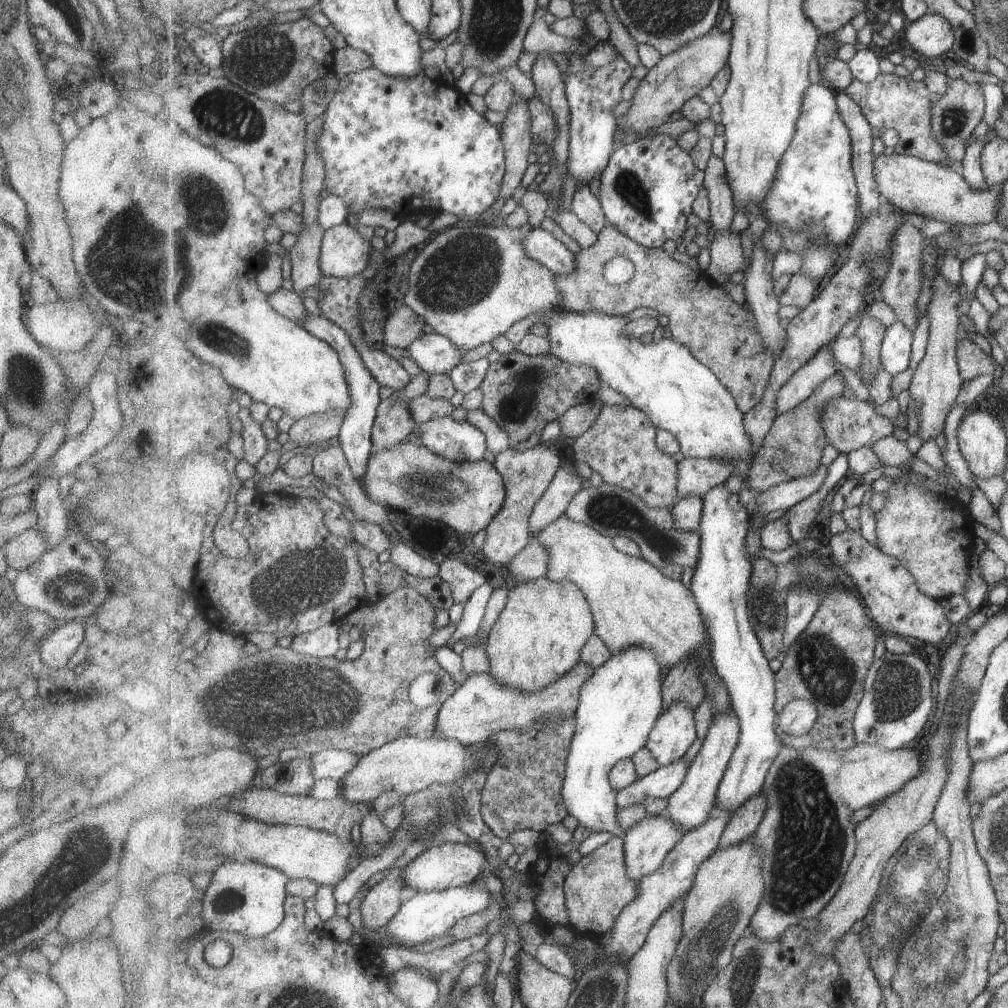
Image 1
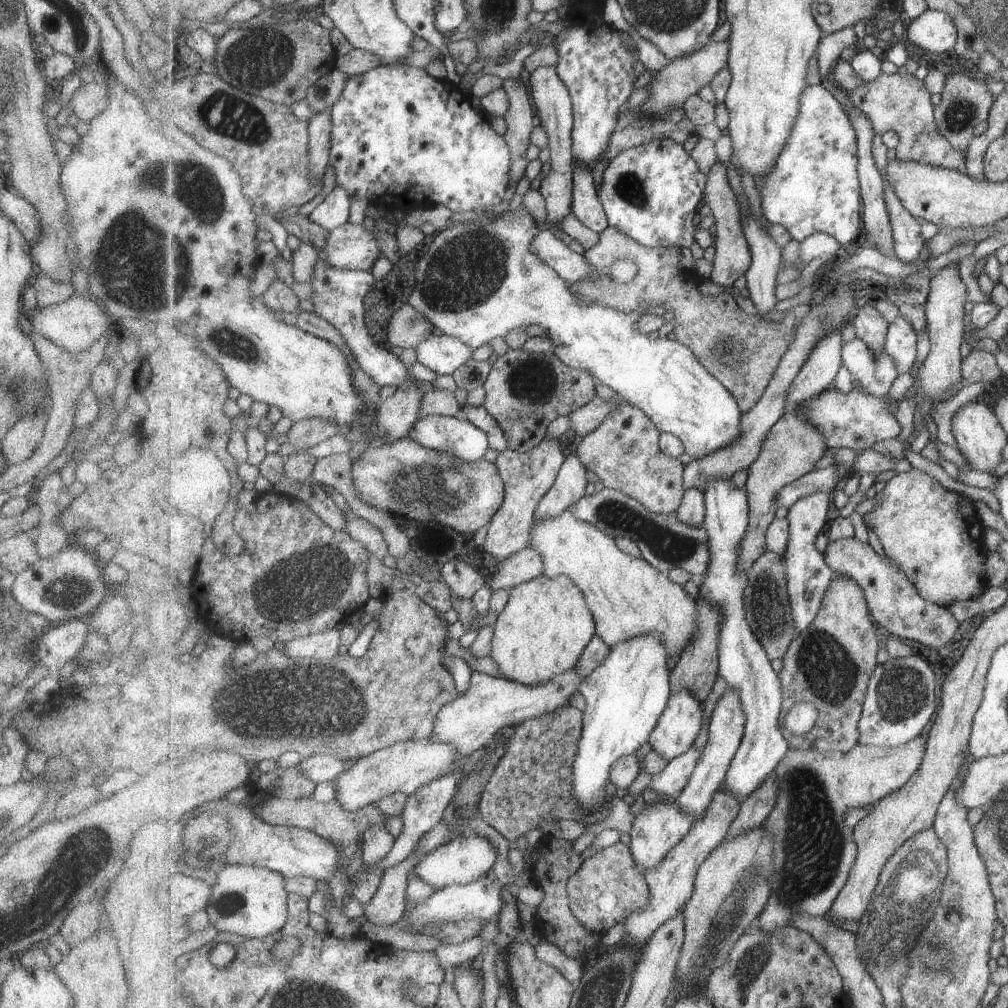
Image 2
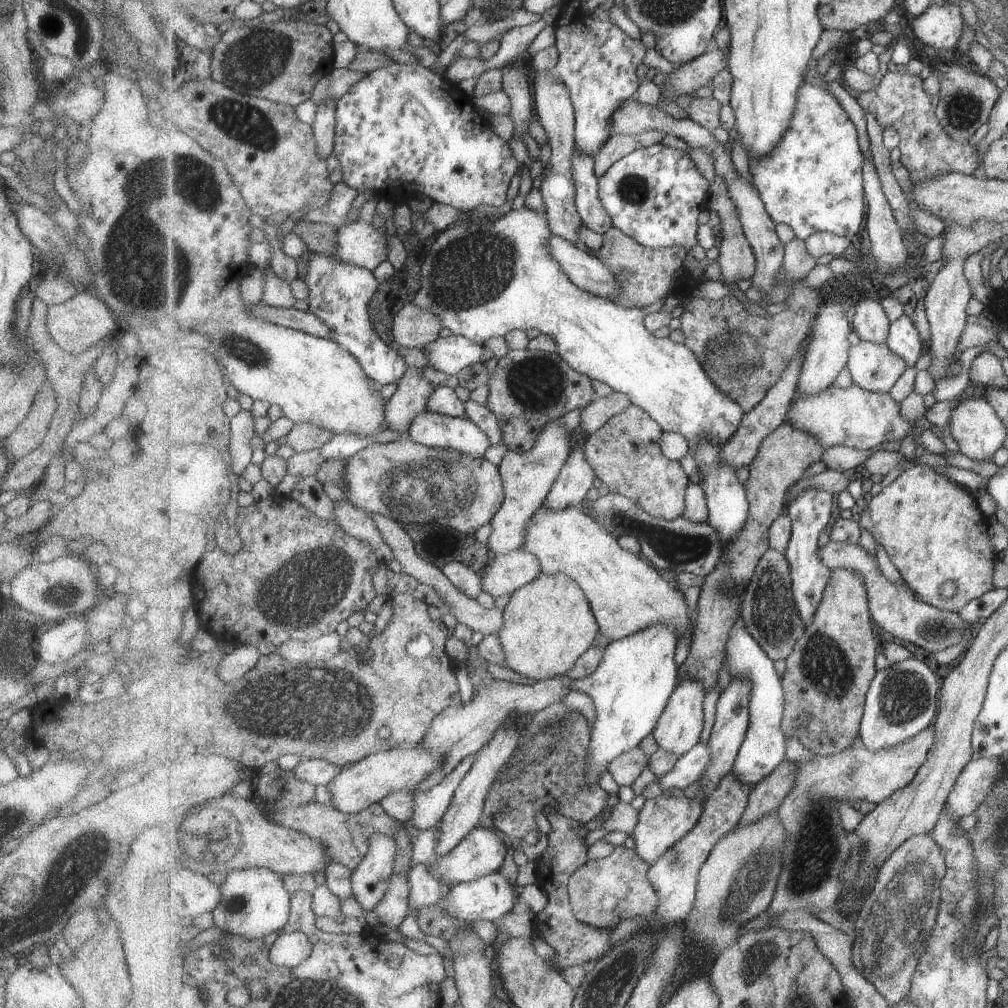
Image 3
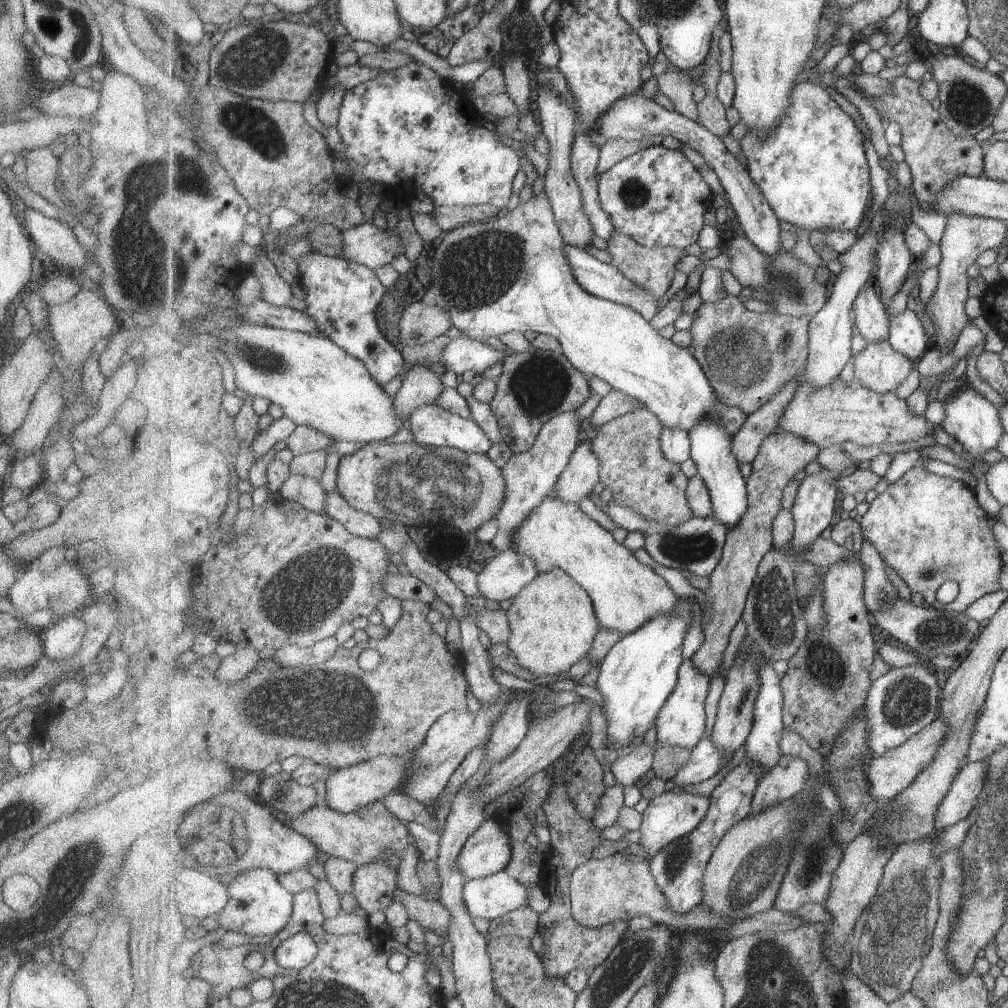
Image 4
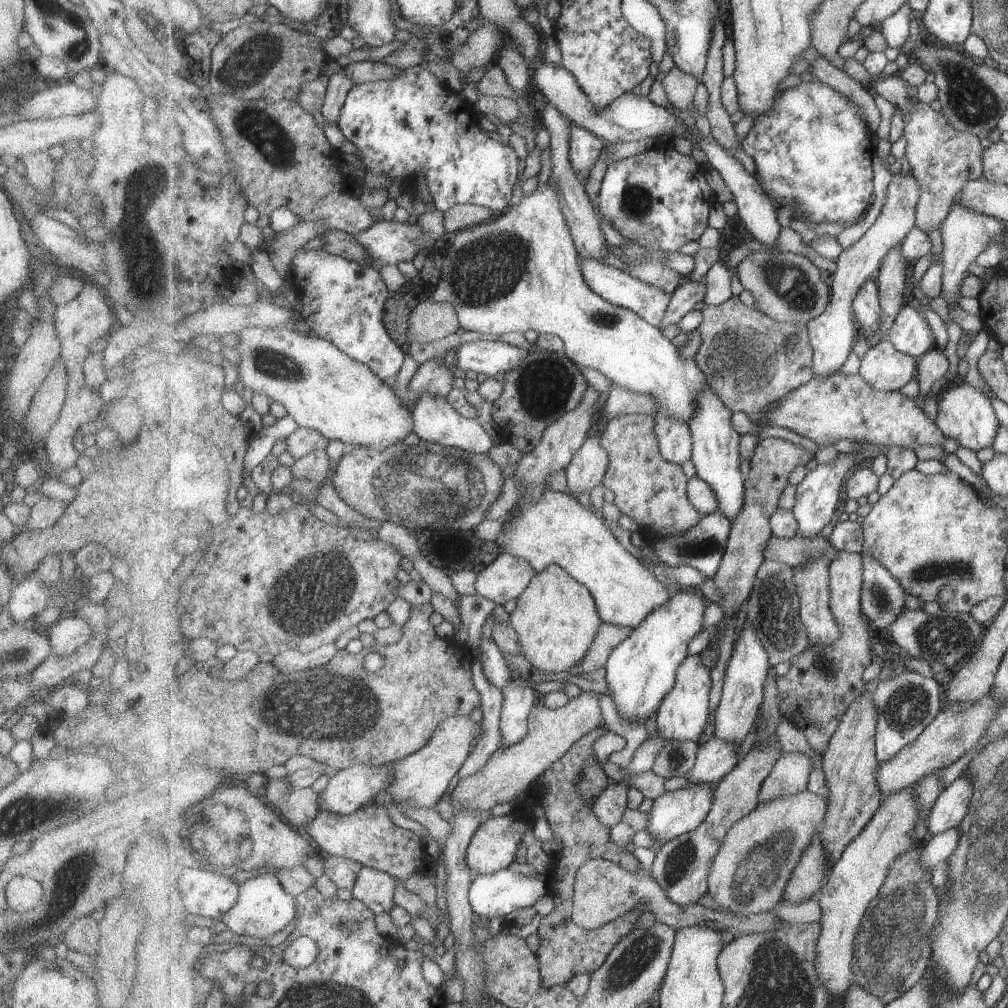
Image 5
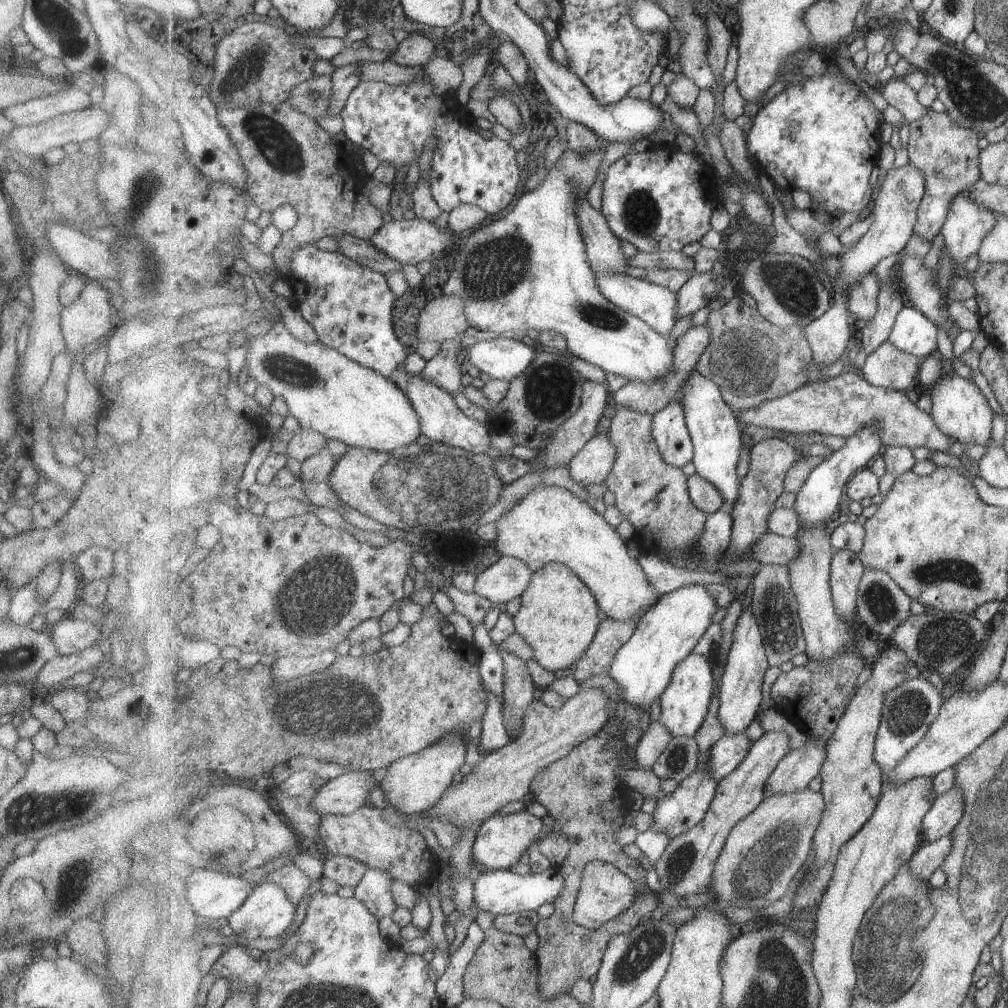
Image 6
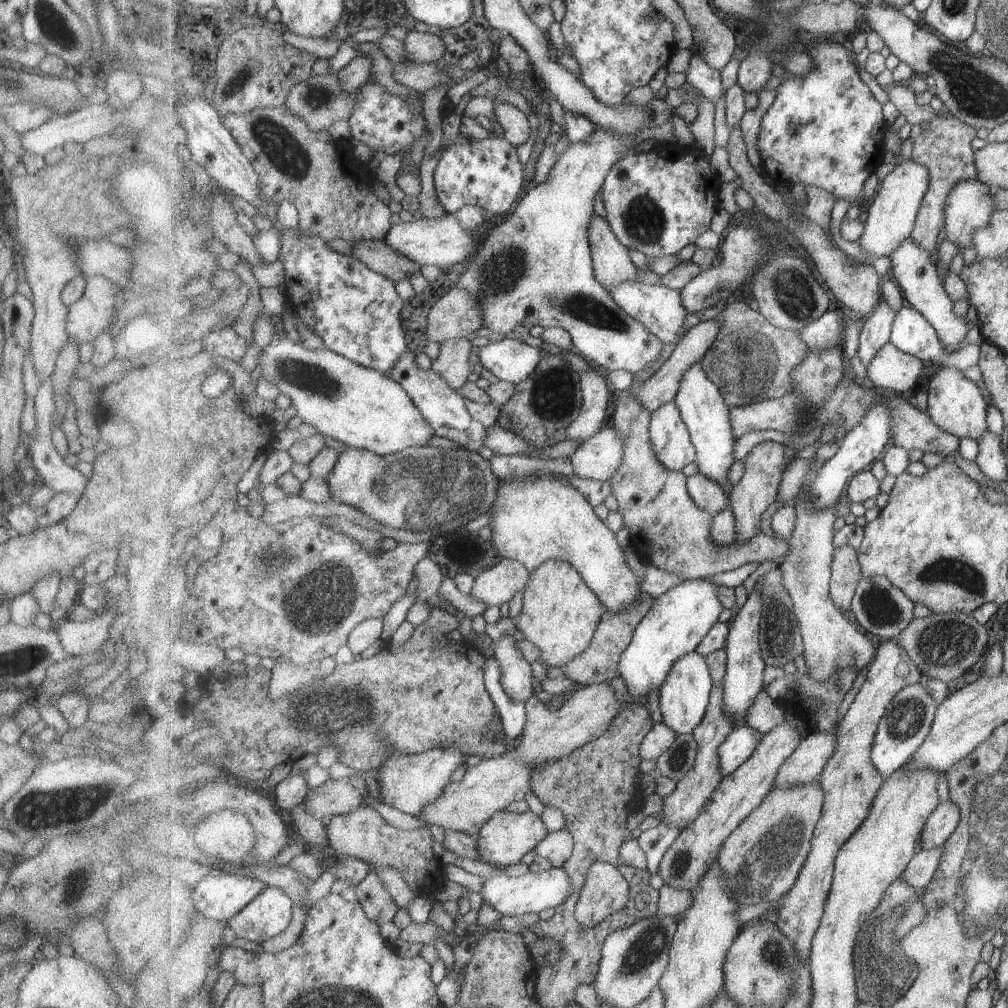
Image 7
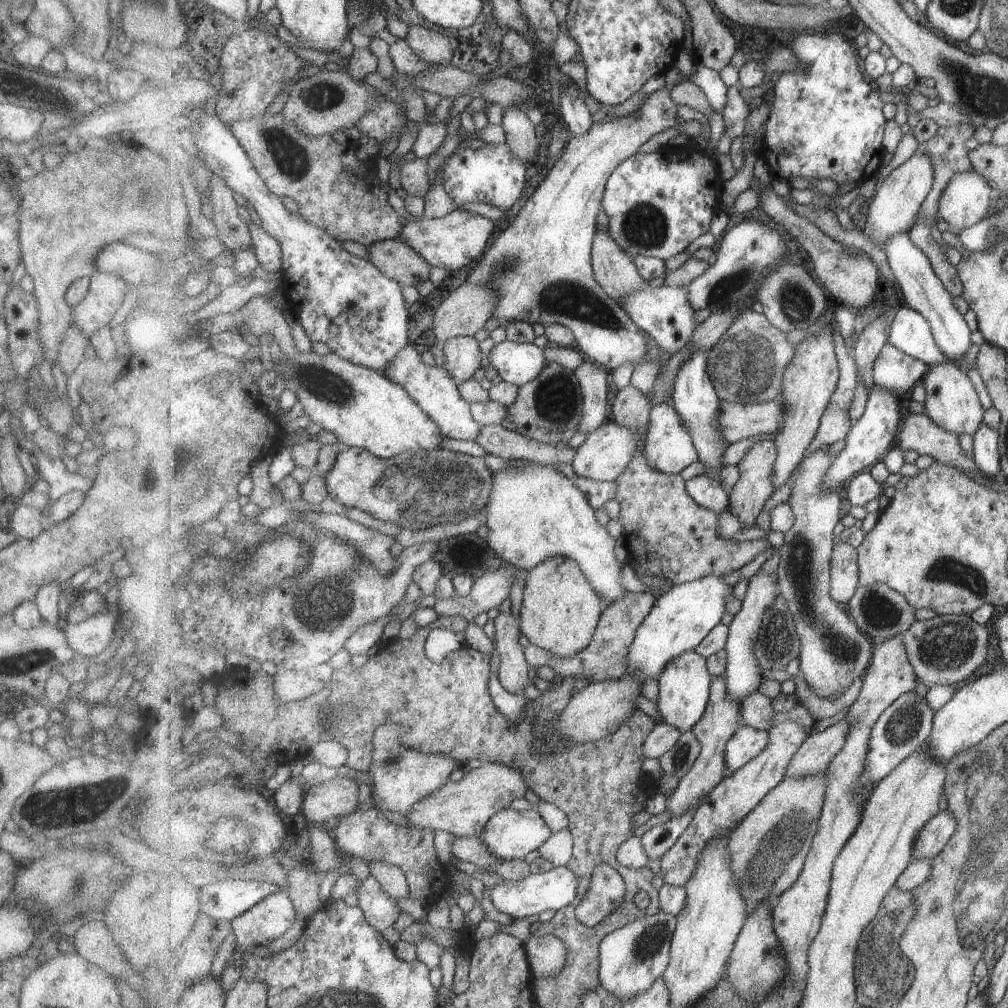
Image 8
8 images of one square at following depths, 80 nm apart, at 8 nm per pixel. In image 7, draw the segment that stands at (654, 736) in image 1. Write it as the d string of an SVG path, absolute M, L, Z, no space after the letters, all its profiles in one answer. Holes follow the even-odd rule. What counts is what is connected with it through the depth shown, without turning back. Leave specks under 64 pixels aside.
M693 651L679 658L659 690L662 722L670 726L678 735L692 734L693 729L699 726L706 716L714 685L714 678L711 678L705 657Z

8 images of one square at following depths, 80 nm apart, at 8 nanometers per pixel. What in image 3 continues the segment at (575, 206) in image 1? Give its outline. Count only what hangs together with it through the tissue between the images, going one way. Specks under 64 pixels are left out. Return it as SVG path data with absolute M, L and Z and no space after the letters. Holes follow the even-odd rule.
M579 148L574 150L572 157L579 214L582 216L585 226L604 236L614 224L599 196L600 178L596 173L596 158Z

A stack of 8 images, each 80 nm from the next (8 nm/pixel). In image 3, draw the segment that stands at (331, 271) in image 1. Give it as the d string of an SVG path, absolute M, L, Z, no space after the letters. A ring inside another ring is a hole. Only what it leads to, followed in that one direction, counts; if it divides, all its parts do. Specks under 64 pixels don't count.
M359 220L356 223L341 225L339 248L335 257L343 262L374 271L387 261L389 246L387 234L371 223Z

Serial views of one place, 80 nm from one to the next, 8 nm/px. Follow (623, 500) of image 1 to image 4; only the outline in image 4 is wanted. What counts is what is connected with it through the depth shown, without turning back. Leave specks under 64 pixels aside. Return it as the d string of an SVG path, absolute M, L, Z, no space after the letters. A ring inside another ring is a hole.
M615 497L607 502L607 514L623 528L629 532L639 531L646 536L646 552L659 564L677 569L680 571L693 571L697 577L710 577L714 570L718 568L719 561L722 560L726 538L730 532L728 524L721 522L713 516L693 517L690 521L672 527L668 524L658 523L651 519L646 519L643 515L637 514L631 507L626 507Z

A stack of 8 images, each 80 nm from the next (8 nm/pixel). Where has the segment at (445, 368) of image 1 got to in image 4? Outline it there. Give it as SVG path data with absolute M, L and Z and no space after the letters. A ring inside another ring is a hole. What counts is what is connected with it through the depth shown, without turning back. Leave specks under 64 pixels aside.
M459 336L446 346L442 363L457 376L473 370L483 374L495 364L503 364L510 352L510 349L504 352L477 339Z

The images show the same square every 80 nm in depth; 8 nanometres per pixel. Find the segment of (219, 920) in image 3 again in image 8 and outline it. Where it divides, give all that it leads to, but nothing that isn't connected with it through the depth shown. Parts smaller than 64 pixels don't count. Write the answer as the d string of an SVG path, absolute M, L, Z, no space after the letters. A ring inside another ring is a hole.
M286 890L269 895L232 922L234 935L236 936L235 952L238 951L241 955L245 955L246 952L253 953L251 952L252 948L269 946L273 940L283 936L285 930L289 930L293 926L297 917L296 908Z

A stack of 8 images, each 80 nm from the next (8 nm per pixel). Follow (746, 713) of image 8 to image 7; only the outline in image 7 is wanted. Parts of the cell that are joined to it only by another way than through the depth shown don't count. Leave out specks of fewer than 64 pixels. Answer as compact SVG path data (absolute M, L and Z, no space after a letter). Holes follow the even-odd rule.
M763 689L747 711L745 724L754 730L768 733L785 721L787 721L785 710L779 708L779 704Z

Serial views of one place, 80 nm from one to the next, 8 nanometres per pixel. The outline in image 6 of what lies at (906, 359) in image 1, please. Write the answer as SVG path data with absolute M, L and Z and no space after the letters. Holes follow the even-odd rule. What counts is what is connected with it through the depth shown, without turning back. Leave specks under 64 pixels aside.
M904 306L897 315L888 341L899 350L925 359L938 356L937 336L939 328L924 312L915 306Z

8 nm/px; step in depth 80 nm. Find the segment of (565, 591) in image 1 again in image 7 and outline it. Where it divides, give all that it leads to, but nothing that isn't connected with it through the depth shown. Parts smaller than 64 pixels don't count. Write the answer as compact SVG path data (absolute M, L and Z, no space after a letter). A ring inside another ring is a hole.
M548 560L531 573L530 581L523 591L524 607L521 616L514 621L515 627L523 633L525 640L536 644L542 652L542 664L545 667L563 668L590 647L595 631L608 608L598 594L591 590L576 566L569 561Z

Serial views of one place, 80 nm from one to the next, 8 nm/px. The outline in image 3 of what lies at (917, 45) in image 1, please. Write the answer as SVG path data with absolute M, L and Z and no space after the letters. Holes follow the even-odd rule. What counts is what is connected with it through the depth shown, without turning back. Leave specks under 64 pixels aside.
M960 2L931 5L912 22L916 38L929 46L947 50L958 48L966 30L965 14Z

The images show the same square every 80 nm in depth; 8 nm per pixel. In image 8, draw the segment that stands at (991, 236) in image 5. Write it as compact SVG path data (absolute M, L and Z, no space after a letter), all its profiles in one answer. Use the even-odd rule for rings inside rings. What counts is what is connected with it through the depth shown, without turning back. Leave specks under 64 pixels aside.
M977 171L956 174L939 199L940 216L958 234L989 217L1000 193Z

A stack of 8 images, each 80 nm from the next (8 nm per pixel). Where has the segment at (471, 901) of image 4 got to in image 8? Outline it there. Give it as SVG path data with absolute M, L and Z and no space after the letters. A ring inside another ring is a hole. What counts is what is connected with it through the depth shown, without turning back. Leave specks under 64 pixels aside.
M568 866L554 867L550 871L530 874L518 881L504 880L492 890L491 900L499 911L507 913L513 920L528 918L541 914L545 910L557 912L569 906L575 899L578 899L579 885L578 876Z

